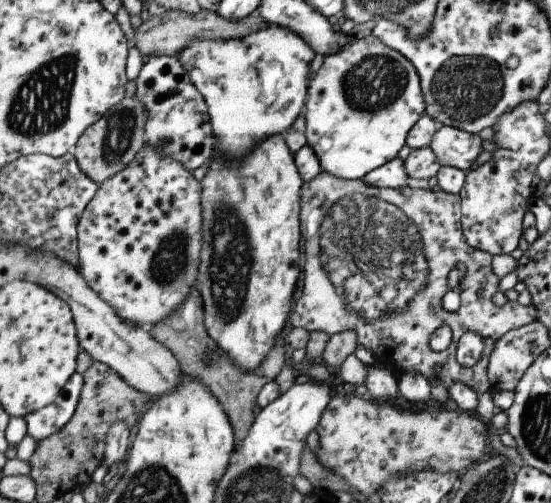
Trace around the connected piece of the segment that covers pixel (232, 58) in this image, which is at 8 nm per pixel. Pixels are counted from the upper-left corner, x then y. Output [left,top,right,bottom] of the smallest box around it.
[178,24,317,159]

